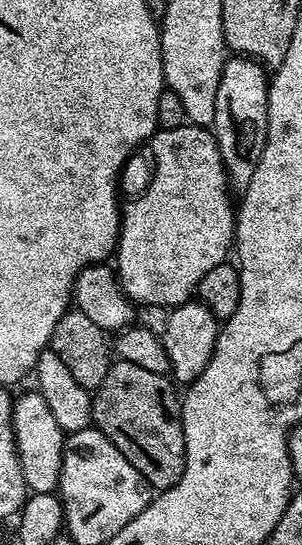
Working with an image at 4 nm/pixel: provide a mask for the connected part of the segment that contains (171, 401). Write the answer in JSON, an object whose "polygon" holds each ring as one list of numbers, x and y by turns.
{"polygon":[[116,359,91,398,92,425,107,435,155,490,172,488,182,478,187,461,181,396,174,387,170,375,153,374,133,362]]}

